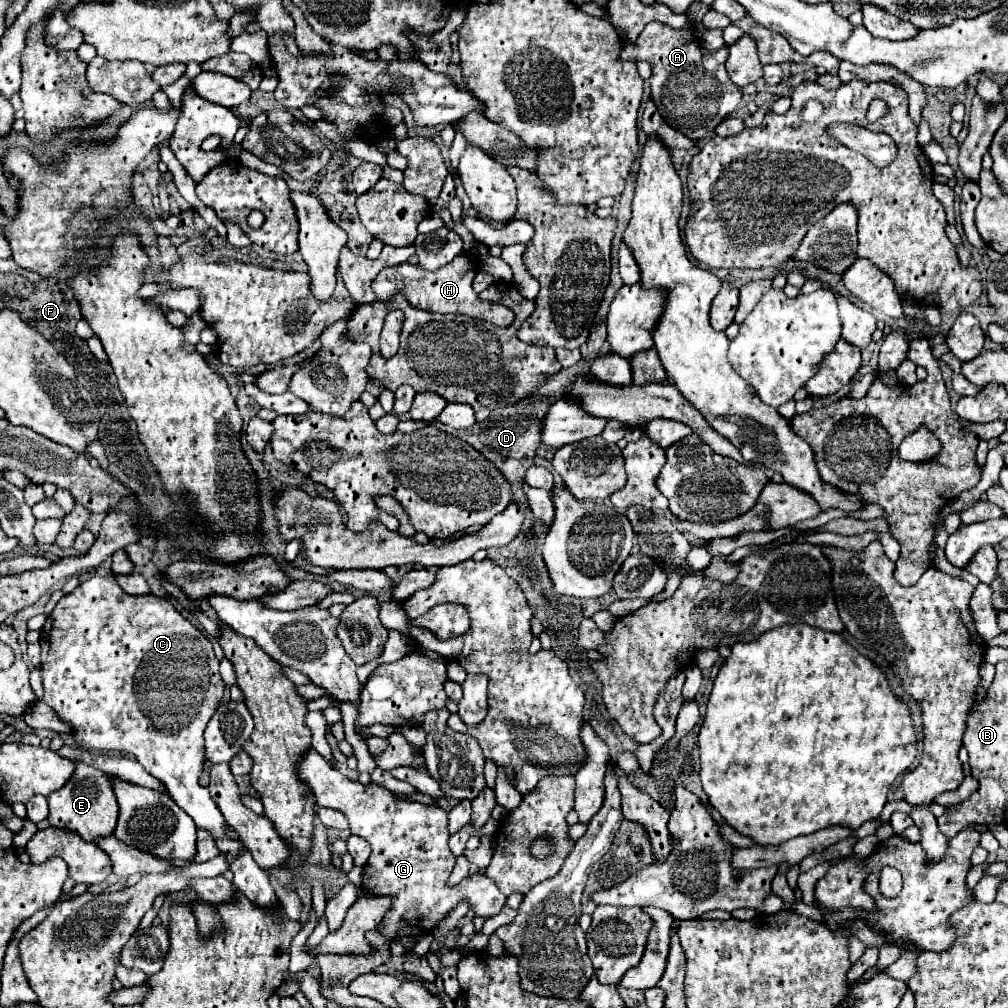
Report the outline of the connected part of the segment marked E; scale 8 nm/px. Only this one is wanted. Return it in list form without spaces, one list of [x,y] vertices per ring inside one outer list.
[[[77,762],[75,772],[67,780],[67,784],[49,796],[51,826],[69,828],[87,842],[93,842],[99,836],[113,834],[115,824],[117,824],[117,810],[119,806],[115,802],[115,792],[111,790],[111,776],[83,762]]]

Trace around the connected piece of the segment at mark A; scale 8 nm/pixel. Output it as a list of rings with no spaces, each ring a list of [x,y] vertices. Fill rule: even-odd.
[[[651,22],[643,32],[641,38],[635,44],[623,42],[623,50],[620,54],[621,61],[630,60],[647,60],[653,66],[653,74],[651,74],[651,100],[655,102],[659,114],[663,116],[663,120],[679,130],[681,134],[685,134],[691,140],[699,140],[703,138],[707,132],[713,132],[715,126],[719,122],[723,122],[741,102],[741,90],[735,88],[731,84],[731,78],[725,70],[725,60],[727,60],[727,46],[723,46],[721,50],[713,50],[703,54],[701,46],[699,46],[699,38],[695,34],[695,30],[683,28],[683,30],[675,30],[667,24],[661,22]]]

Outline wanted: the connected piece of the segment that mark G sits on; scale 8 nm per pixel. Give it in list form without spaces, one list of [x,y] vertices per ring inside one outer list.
[[[307,750],[307,754],[303,754],[303,762],[299,762],[299,778],[303,778],[303,782],[307,782],[307,786],[311,786],[311,794],[315,794],[315,804],[317,806],[333,808],[333,810],[339,810],[341,814],[345,814],[345,818],[349,820],[351,834],[357,834],[357,836],[365,838],[371,844],[373,852],[369,856],[369,862],[365,864],[363,890],[367,894],[375,894],[375,896],[387,896],[387,894],[395,896],[395,902],[393,902],[391,910],[387,912],[385,920],[377,928],[383,936],[395,940],[399,936],[431,934],[433,928],[463,898],[467,898],[471,902],[471,908],[475,910],[477,916],[491,918],[503,908],[505,898],[497,890],[495,882],[491,882],[481,872],[465,878],[459,886],[453,886],[453,888],[447,886],[447,878],[449,878],[449,874],[451,874],[451,870],[455,866],[455,856],[451,854],[451,850],[447,846],[447,840],[449,840],[447,812],[439,804],[427,806],[427,804],[419,804],[419,802],[411,802],[411,800],[401,800],[401,798],[395,798],[383,786],[377,786],[377,784],[363,786],[361,782],[353,782],[353,780],[345,778],[341,772],[337,772],[333,766],[329,766],[329,762],[317,750]]]

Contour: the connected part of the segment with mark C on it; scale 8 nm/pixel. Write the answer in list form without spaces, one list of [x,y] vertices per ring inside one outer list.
[[[95,574],[83,580],[73,592],[65,594],[49,614],[41,630],[41,672],[45,690],[43,702],[49,704],[61,720],[73,726],[77,746],[135,756],[149,774],[165,784],[175,804],[181,806],[199,828],[207,828],[215,836],[219,850],[229,856],[229,870],[235,874],[235,888],[255,906],[265,908],[271,916],[281,920],[283,910],[267,874],[253,862],[251,854],[243,850],[239,840],[225,836],[223,814],[219,814],[209,788],[199,784],[205,762],[203,732],[225,694],[219,660],[203,632],[181,616],[171,600],[155,594],[131,596],[117,586],[113,574]]]

